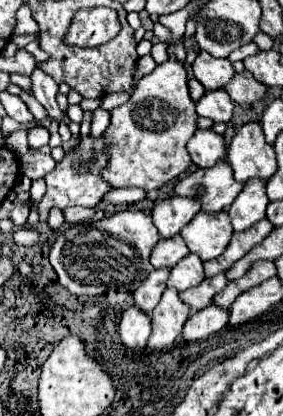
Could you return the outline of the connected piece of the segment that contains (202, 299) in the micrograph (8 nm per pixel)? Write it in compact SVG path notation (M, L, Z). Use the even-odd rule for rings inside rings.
M219 274L219 276L213 276L213 278L205 278L199 286L181 292L179 298L191 308L191 312L199 312L199 310L203 310L203 308L207 308L211 304L211 298L217 292L221 292L225 288L225 284L227 284L225 274Z

